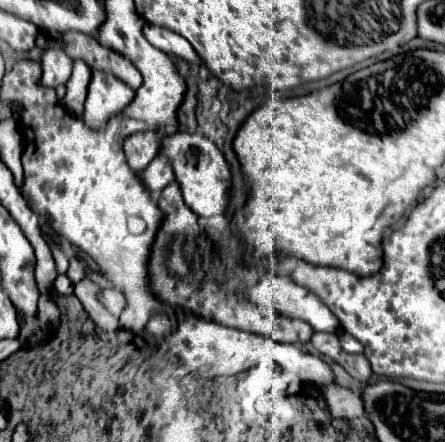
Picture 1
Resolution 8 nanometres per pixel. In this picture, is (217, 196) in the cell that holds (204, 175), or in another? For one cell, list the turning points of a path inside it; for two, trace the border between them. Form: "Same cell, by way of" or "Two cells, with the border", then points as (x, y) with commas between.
Same cell, by way of (209, 186)

